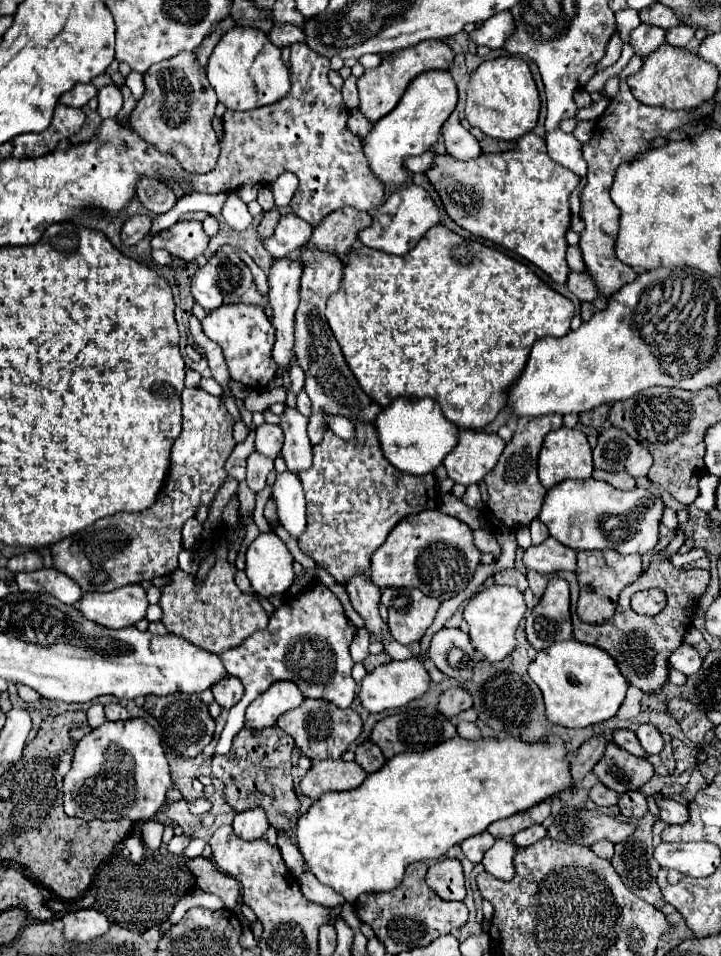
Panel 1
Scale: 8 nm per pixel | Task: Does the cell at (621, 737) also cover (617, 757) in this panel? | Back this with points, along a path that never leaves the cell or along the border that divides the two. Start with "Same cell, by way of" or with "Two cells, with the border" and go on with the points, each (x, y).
Two cells, with the border (610, 740), (634, 756), (647, 758)

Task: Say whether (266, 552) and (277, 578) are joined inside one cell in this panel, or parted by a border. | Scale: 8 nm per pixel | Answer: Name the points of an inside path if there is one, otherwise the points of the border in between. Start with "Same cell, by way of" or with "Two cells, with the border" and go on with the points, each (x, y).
Same cell, by way of (277, 565)

